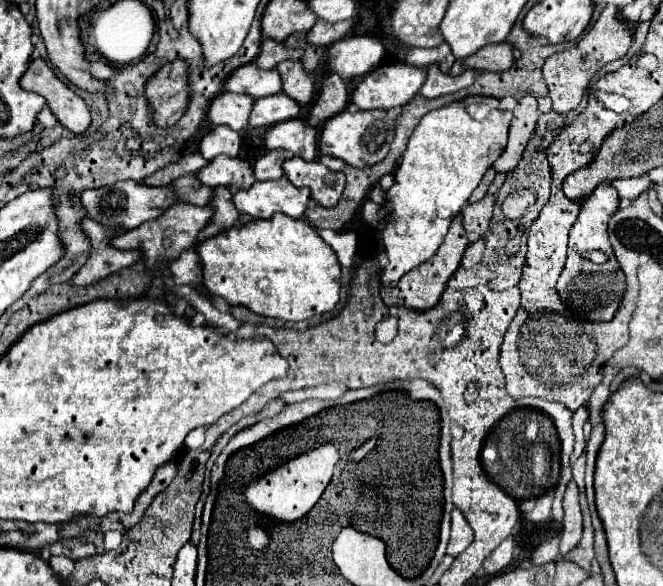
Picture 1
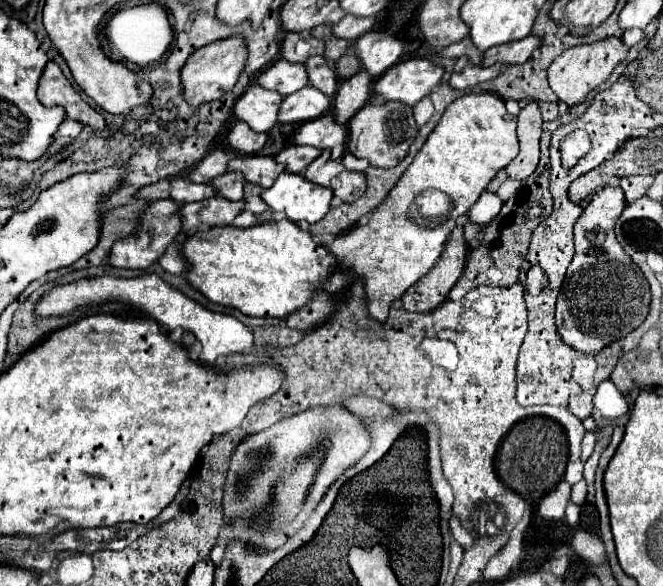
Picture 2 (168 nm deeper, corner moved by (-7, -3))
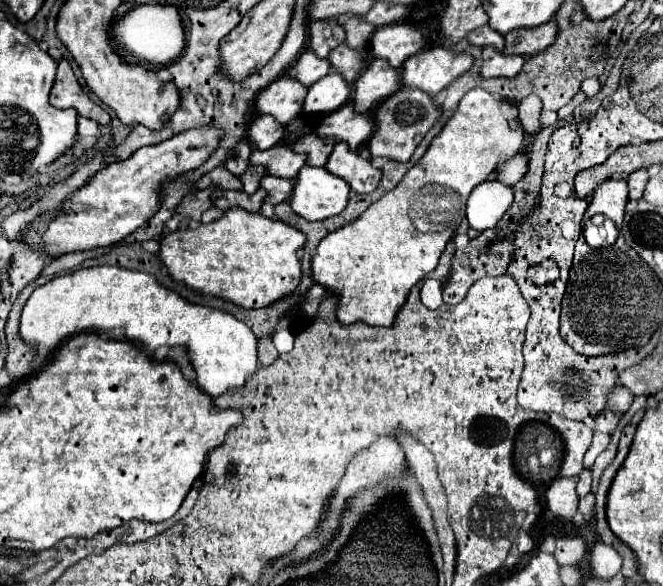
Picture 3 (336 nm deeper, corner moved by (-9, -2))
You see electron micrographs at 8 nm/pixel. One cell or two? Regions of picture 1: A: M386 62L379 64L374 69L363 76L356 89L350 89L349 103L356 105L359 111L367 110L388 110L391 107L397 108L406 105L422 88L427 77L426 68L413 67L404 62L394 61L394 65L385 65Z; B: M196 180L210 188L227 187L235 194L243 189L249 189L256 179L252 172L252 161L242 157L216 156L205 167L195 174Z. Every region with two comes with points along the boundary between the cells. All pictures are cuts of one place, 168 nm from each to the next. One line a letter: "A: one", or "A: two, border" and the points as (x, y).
A: one
B: one

